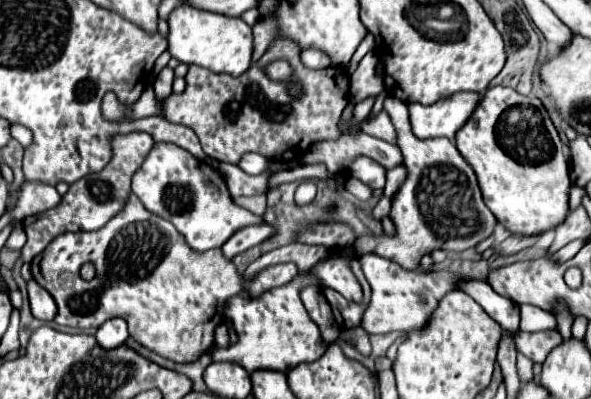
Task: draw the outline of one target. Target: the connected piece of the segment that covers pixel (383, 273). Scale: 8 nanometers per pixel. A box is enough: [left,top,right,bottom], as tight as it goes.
[360,254,466,334]

